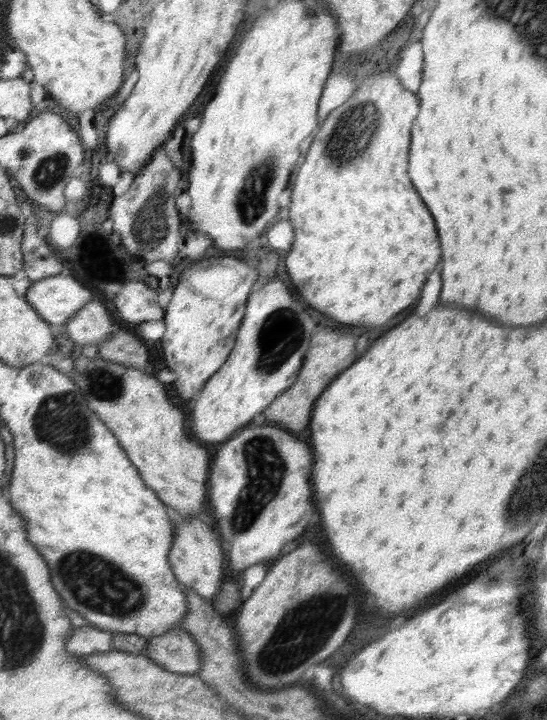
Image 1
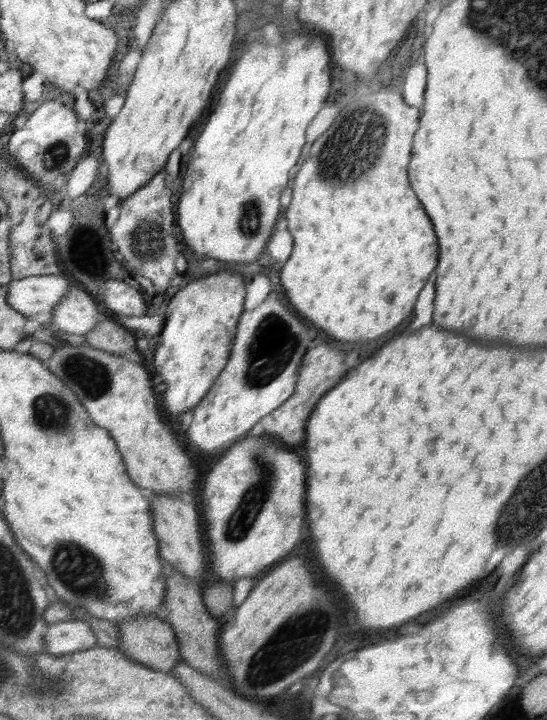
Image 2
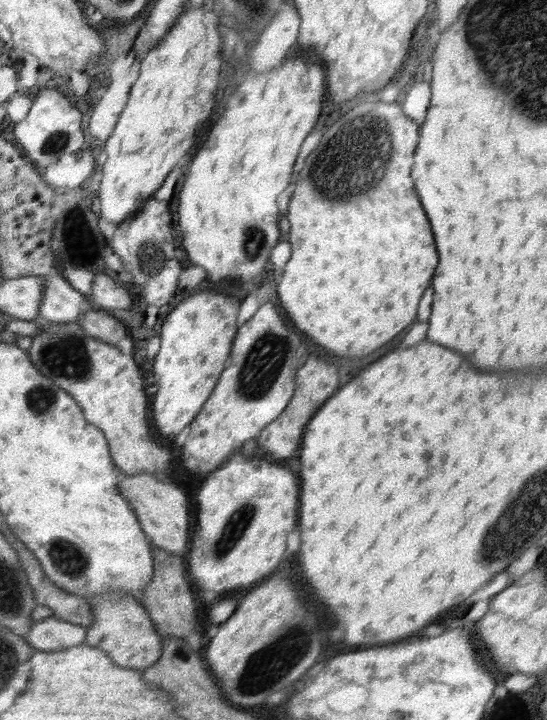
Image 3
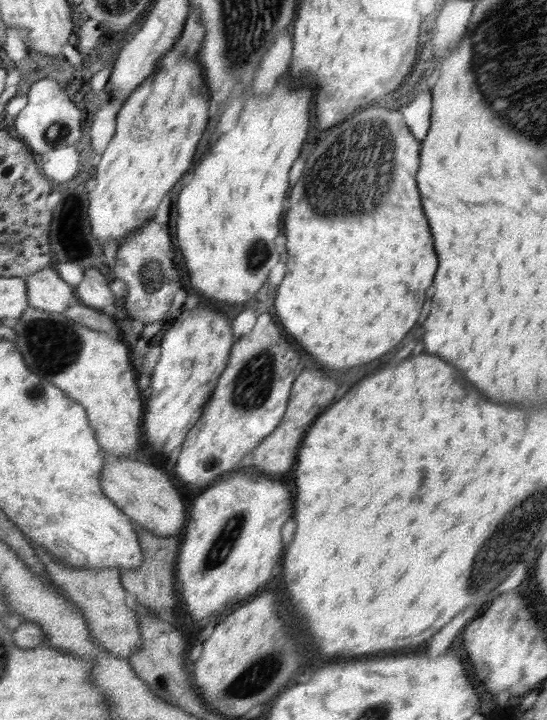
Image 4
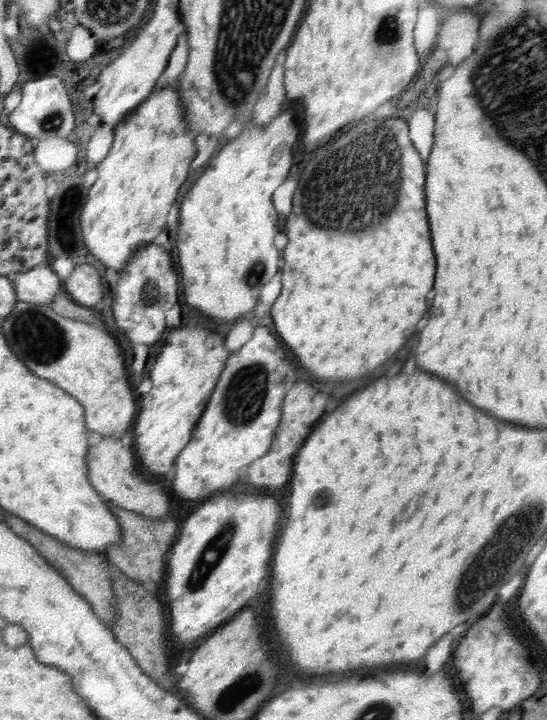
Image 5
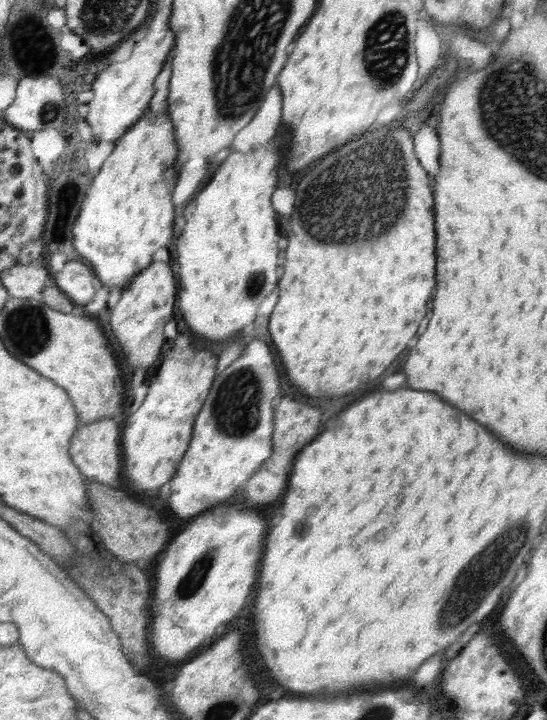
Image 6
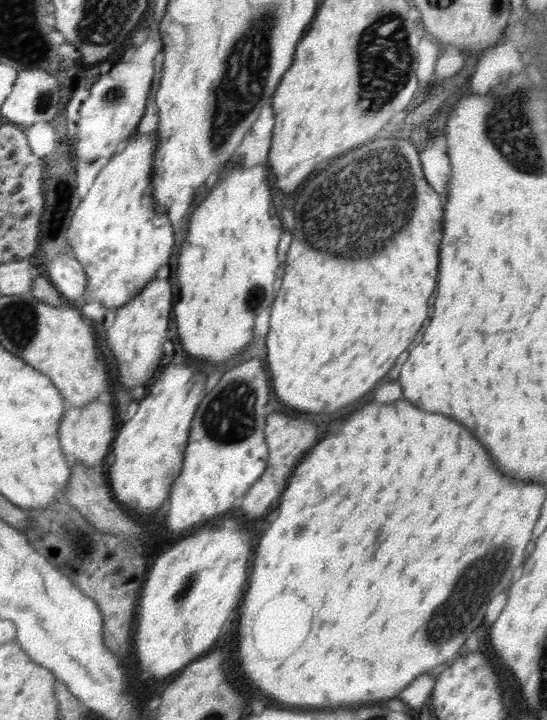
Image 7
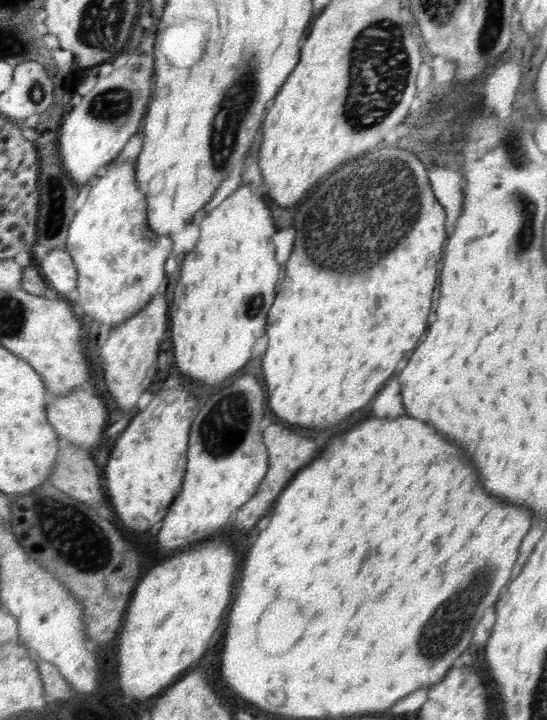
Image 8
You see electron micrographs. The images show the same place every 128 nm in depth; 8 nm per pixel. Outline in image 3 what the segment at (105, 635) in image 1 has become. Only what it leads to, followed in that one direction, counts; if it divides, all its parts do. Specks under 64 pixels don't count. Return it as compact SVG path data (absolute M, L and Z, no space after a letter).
M50 616L36 621L23 638L32 648L48 652L83 644L86 634L87 627Z

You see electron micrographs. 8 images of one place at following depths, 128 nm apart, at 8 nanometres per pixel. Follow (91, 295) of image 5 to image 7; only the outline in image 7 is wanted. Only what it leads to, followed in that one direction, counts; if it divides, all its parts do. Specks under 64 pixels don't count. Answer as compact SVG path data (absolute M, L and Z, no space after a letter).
M66 254L56 258L54 263L48 266L50 282L64 296L78 300L78 302L86 290L86 283L88 283L84 267L80 264L72 257L72 254Z

